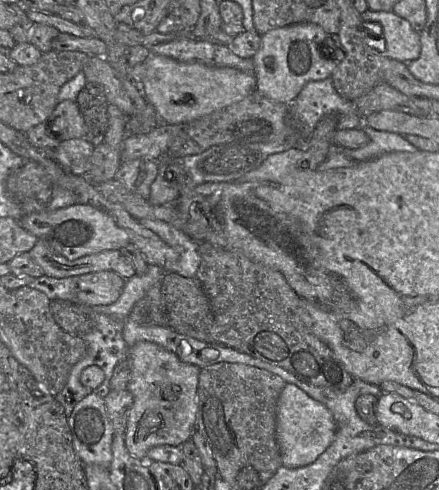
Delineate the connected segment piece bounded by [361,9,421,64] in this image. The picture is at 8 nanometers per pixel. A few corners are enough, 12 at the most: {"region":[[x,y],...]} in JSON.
{"region":[[367,11],[364,21],[379,23],[373,46],[402,63],[420,56],[419,32],[392,12]]}

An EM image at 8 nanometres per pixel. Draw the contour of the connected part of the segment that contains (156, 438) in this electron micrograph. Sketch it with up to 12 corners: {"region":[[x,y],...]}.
{"region":[[151,342],[129,347],[124,433],[143,461],[196,429],[201,368]]}

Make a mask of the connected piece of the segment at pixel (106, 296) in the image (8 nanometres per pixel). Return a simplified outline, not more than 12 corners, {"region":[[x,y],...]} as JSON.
{"region":[[113,271],[81,275],[76,303],[111,305],[125,282]]}

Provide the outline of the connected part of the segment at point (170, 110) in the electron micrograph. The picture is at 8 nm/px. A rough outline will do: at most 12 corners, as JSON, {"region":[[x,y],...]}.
{"region":[[144,62],[144,97],[162,123],[183,124],[256,92],[230,67]]}

